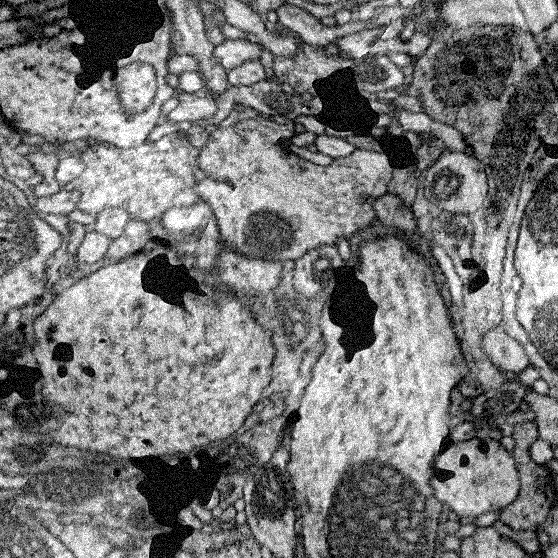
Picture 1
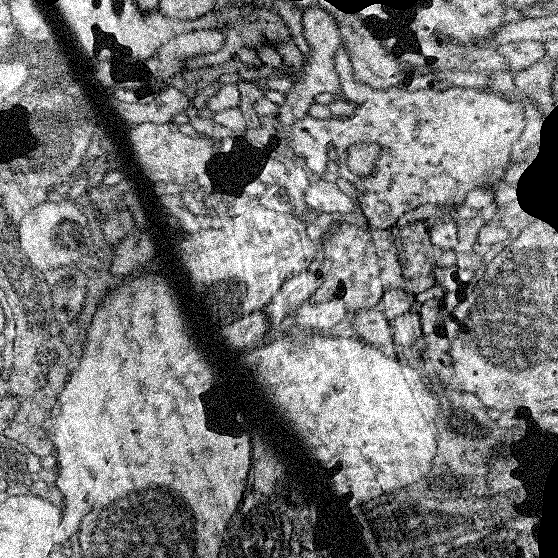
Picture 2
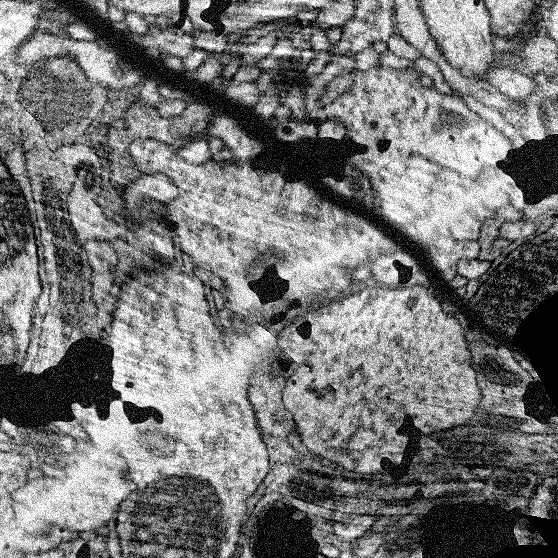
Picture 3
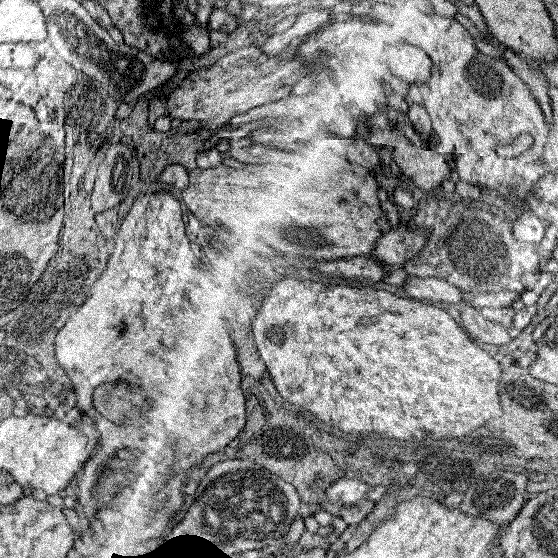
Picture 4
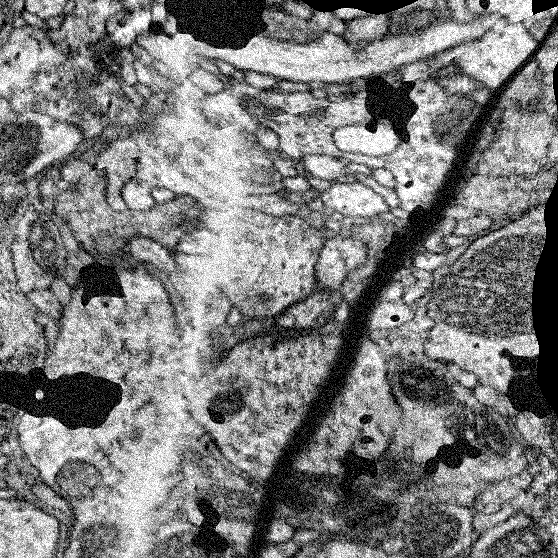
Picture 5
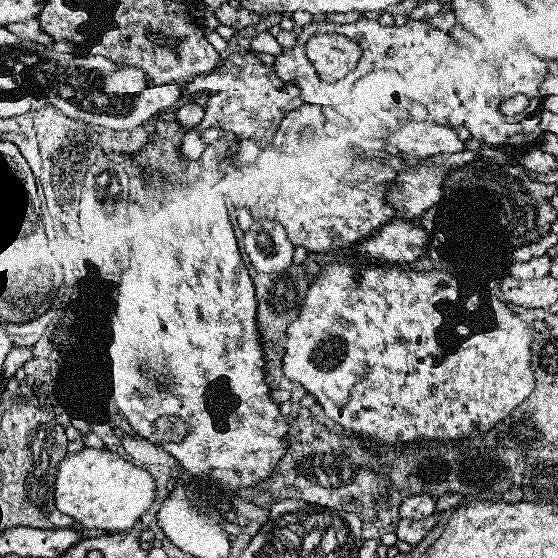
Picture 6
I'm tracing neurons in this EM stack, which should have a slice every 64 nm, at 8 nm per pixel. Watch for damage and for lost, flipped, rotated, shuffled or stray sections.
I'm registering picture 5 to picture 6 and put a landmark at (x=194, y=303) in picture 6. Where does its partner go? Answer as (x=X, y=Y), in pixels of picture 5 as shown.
(x=116, y=358)

